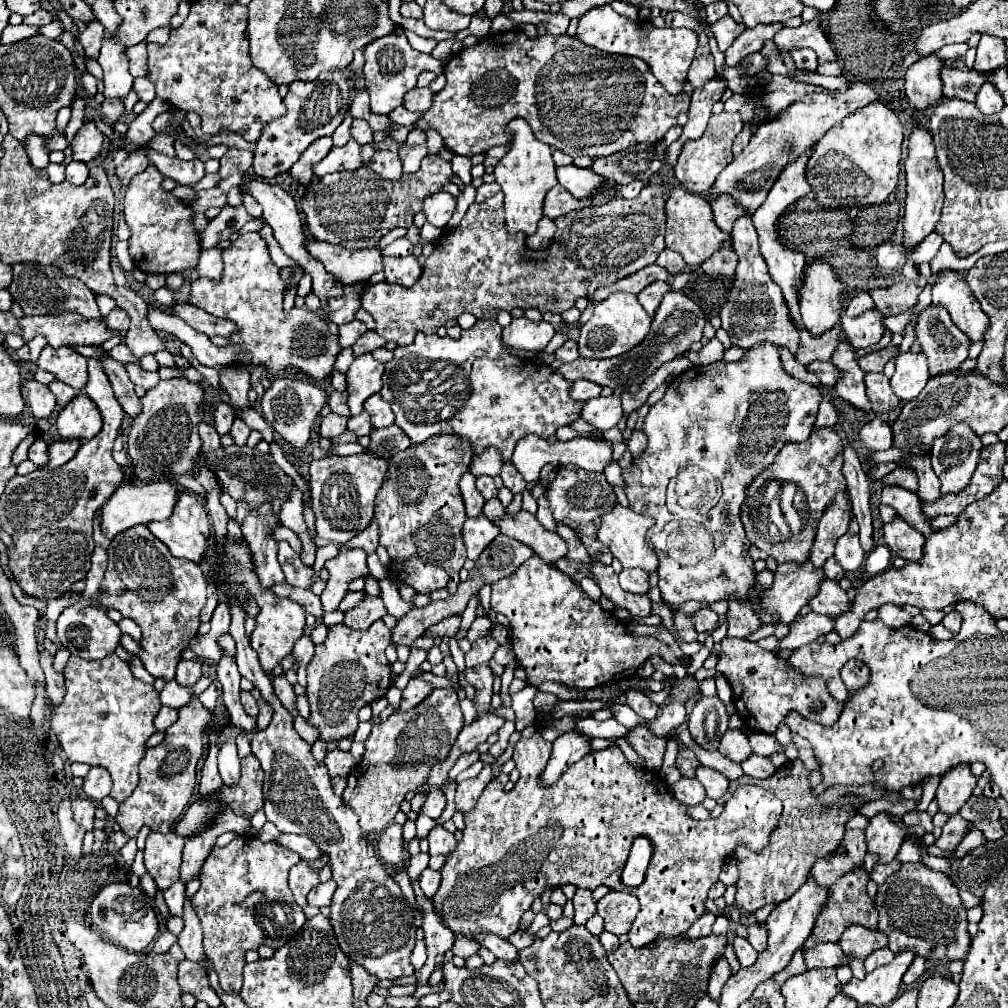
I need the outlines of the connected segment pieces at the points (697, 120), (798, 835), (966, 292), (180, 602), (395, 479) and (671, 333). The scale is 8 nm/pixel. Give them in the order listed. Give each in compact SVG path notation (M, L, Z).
M714 77L710 79L702 89L696 89L694 95L692 95L692 103L690 103L690 111L688 111L688 123L684 125L684 131L680 135L678 141L674 141L668 149L666 149L666 159L664 159L664 165L666 167L674 167L676 161L678 161L678 155L682 151L682 147L692 141L692 139L700 139L706 125L708 125L708 119L710 119L710 113L712 113L712 105L722 97L726 89L726 79L720 79L720 77Z
M788 761L782 769L776 771L776 775L772 775L772 779L758 780L744 775L742 779L730 781L728 793L717 800L717 803L724 804L738 787L755 784L772 791L784 805L782 817L762 851L736 851L740 869L740 879L736 883L736 905L748 913L754 913L768 903L782 903L790 899L804 885L806 873L810 871L812 863L818 857L830 855L830 851L834 851L842 841L844 825L850 819L850 811L822 807L822 803L814 799L808 777L810 771L804 769L802 761Z
M944 269L938 273L938 279L932 287L932 305L944 307L956 327L972 341L978 341L988 327L988 315L980 309L972 289L956 271Z
M140 525L112 539L108 547L108 569L100 583L100 603L136 621L142 629L142 653L138 656L144 669L154 679L170 681L175 678L182 651L198 633L200 611L206 605L206 589L208 579L196 563L172 557L168 547L146 525Z
M436 435L434 439L428 439L420 445L410 445L408 449L396 453L390 459L384 483L376 495L374 517L380 525L380 545L388 549L388 555L392 559L404 561L410 557L420 557L426 563L436 563L438 567L442 567L450 575L448 581L450 593L456 591L460 583L458 573L466 561L466 551L462 541L462 525L466 521L466 511L458 481L464 475L464 471L468 471L470 457L472 457L472 447L468 439L460 439L458 435Z
M668 291L664 295L658 311L656 311L656 319L652 321L650 335L648 335L648 339L644 339L644 343L640 343L632 351L628 351L620 357L612 357L612 359L584 359L584 357L578 357L572 363L564 363L560 367L560 371L570 381L586 379L586 381L598 383L602 387L610 387L610 389L640 385L660 365L680 357L684 351L690 349L690 345L694 341L700 341L704 323L706 323L706 319L704 319L702 309L690 297L686 297L682 293L676 293L676 291Z

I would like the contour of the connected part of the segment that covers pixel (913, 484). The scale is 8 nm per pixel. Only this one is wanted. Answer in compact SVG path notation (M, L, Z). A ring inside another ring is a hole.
M898 465L890 475L886 475L882 479L882 483L892 483L892 485L900 485L908 491L918 491L918 479L916 479L916 473L910 469L910 467L902 467Z

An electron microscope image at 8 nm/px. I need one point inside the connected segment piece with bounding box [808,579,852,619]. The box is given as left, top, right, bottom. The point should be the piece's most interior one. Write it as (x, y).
(832, 600)

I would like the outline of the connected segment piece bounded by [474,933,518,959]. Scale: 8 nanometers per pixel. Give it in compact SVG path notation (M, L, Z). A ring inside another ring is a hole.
M478 933L474 935L474 941L478 941L482 947L490 949L498 959L518 959L518 951L512 943L508 943L506 939L492 935L492 933Z

